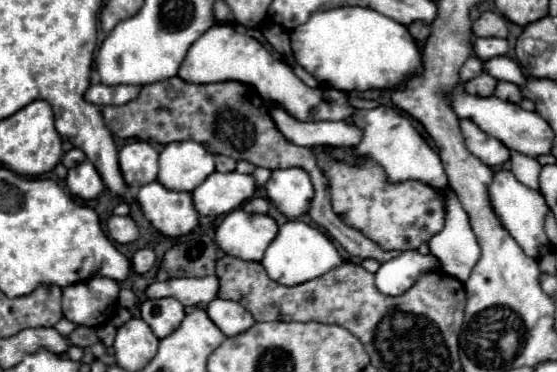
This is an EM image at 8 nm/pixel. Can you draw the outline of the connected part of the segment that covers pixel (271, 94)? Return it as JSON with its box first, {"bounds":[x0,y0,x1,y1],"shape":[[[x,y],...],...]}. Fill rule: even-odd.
{"bounds":[177,25,357,121],"shape":[[[213,25],[193,43],[177,75],[189,83],[219,83],[223,79],[235,79],[253,85],[259,95],[273,103],[283,103],[295,119],[303,121],[345,121],[357,111],[349,105],[343,91],[331,87],[307,87],[259,29],[245,29],[243,25]]]}

